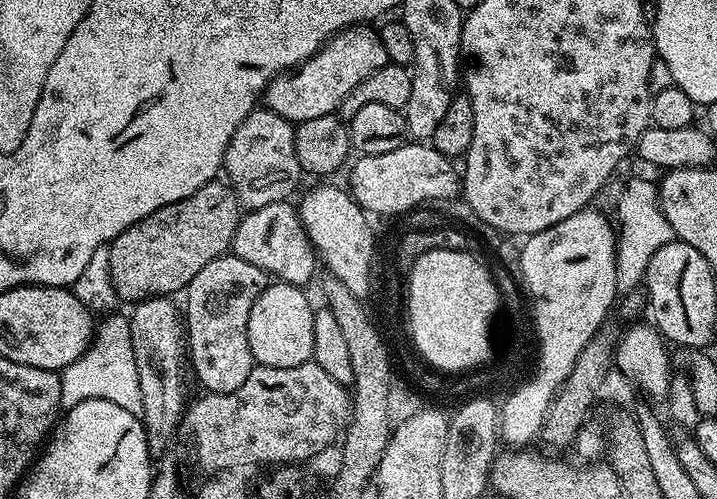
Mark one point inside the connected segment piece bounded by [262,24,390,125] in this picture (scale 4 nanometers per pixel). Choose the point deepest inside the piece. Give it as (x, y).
(316, 88)

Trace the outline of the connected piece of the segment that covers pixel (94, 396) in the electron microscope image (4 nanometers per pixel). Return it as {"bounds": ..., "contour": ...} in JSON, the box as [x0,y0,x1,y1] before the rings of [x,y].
{"bounds":[60,313,142,416],"contour":[[[118,313],[105,315],[101,324],[99,321],[87,351],[61,371],[60,405],[63,409],[73,408],[88,400],[104,400],[114,402],[130,414],[142,416],[142,395],[134,361],[130,321],[127,315]]]}

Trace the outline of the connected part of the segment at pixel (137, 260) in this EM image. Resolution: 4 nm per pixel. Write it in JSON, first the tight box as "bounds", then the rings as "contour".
{"bounds":[109,178,242,302],"contour":[[[217,178],[206,187],[199,188],[192,196],[170,202],[170,206],[162,206],[162,210],[154,210],[154,214],[122,230],[122,234],[118,234],[109,247],[109,270],[112,271],[113,288],[119,299],[139,302],[148,297],[171,297],[172,292],[183,293],[194,274],[198,274],[206,262],[214,262],[214,258],[225,255],[231,249],[234,230],[241,215],[242,205],[231,184]]]}

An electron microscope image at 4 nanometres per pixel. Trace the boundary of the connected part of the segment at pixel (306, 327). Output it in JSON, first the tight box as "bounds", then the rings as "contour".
{"bounds":[248,282,314,366],"contour":[[[283,282],[269,283],[268,287],[258,294],[254,306],[250,310],[248,319],[248,341],[252,358],[256,364],[266,366],[298,366],[302,362],[312,359],[314,350],[314,304],[308,301],[308,296],[303,287]]]}

